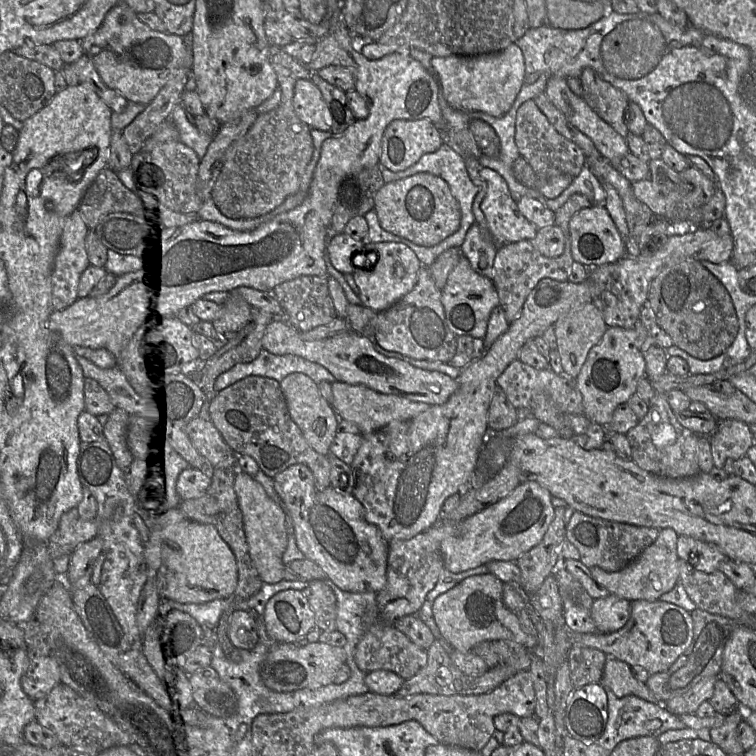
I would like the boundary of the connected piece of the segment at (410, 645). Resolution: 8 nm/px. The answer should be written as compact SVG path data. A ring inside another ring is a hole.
M379 618L366 626L365 632L359 640L354 660L358 668L365 673L376 670L388 670L396 673L404 680L417 674L427 663L427 650L414 644L404 633L395 628L392 623Z

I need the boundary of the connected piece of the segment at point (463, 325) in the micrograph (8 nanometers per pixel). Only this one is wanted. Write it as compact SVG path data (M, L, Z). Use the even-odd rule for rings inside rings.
M462 255L450 272L444 288L441 290L446 322L457 336L471 336L483 340L492 310L500 305L499 296L493 280L475 272L466 257Z

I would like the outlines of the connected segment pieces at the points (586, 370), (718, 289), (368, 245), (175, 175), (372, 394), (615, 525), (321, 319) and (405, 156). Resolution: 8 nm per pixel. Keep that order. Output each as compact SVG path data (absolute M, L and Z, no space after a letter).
M607 327L600 342L589 350L576 377L576 385L583 397L584 415L602 426L609 423L615 409L636 393L639 380L646 377L645 368L645 359L637 347L634 328Z
M679 260L661 270L649 286L647 302L657 324L672 338L673 344L700 360L726 352L738 334L739 322L730 294L699 260Z
M365 241L365 249L374 252L374 255L364 258L364 264L373 263L377 259L376 262L369 270L356 268L351 275L360 289L361 304L376 312L381 312L414 288L422 263L408 246L399 242Z
M149 137L143 146L132 153L128 172L135 186L153 196L176 212L197 214L203 201L196 193L200 159L195 151L181 141L159 142Z
M340 381L332 383L332 407L339 419L355 423L361 434L368 434L394 421L406 421L427 410L430 405L411 401L402 396L382 394L363 385L352 385Z
M575 511L566 526L566 540L580 553L580 561L588 568L598 566L607 572L617 572L634 561L657 539L660 529L608 521Z
M300 276L275 286L272 294L281 305L286 320L300 332L329 324L338 317L326 277Z
M396 119L383 133L379 165L393 172L404 171L443 144L444 133L429 119Z

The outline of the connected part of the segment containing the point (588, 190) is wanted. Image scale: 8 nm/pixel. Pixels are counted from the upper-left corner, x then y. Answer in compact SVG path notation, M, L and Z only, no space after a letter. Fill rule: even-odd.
M587 165L582 168L571 184L558 197L546 199L544 204L548 209L556 212L571 195L576 193L586 196L593 205L604 205L606 192Z

